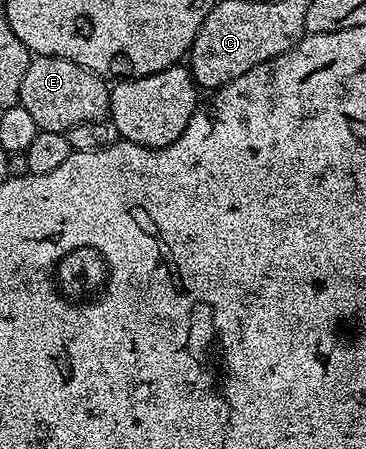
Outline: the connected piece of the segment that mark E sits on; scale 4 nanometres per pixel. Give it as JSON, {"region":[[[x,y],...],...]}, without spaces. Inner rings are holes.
{"region":[[[48,54],[32,57],[29,69],[25,72],[25,81],[21,84],[19,105],[25,107],[37,124],[37,128],[45,132],[61,132],[66,134],[73,124],[85,124],[89,120],[108,117],[111,109],[111,86],[108,79],[86,70],[81,64],[64,58],[54,58]]]}

